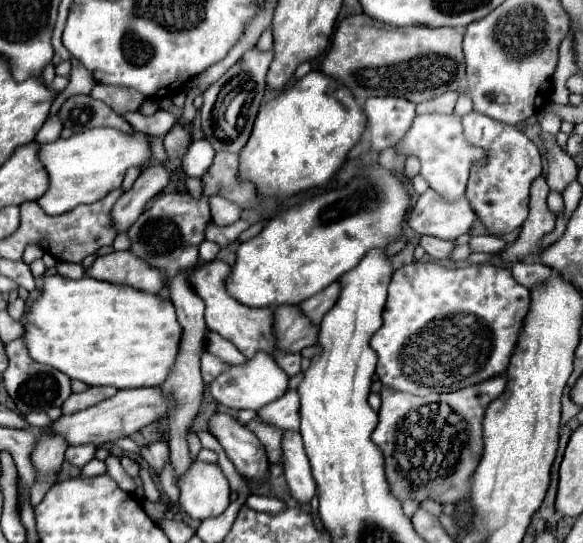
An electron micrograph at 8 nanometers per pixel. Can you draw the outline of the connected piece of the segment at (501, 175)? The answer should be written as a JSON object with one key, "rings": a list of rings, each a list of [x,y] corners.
{"rings":[[[470,112],[462,118],[466,138],[488,152],[486,166],[474,166],[470,172],[466,198],[478,220],[494,236],[510,234],[520,228],[528,218],[528,192],[530,184],[542,172],[538,146],[516,126],[492,120],[480,112]]]}

